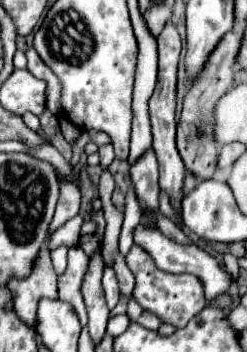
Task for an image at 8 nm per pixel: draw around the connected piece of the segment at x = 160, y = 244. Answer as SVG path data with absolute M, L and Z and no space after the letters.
M139 223L135 227L135 231L133 231L133 241L135 241L135 245L143 247L153 257L155 265L161 271L169 271L169 273L193 273L193 275L197 275L203 281L203 285L205 285L205 299L207 301L215 299L217 295L221 295L223 291L227 291L229 285L231 285L231 275L227 271L223 271L219 267L219 263L209 253L205 253L197 245L175 243L173 239L165 237L157 227L149 227L147 223Z

